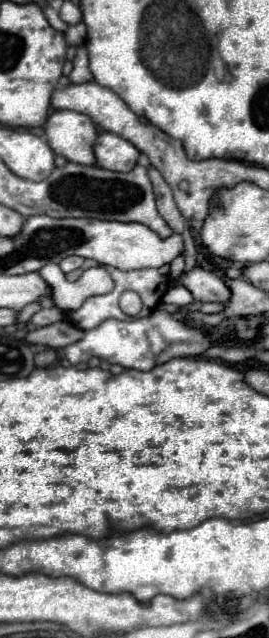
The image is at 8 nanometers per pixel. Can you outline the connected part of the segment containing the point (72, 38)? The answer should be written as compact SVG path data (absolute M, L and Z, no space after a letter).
M79 23L79 25L73 25L65 31L65 41L67 45L83 45L85 41L85 25Z

